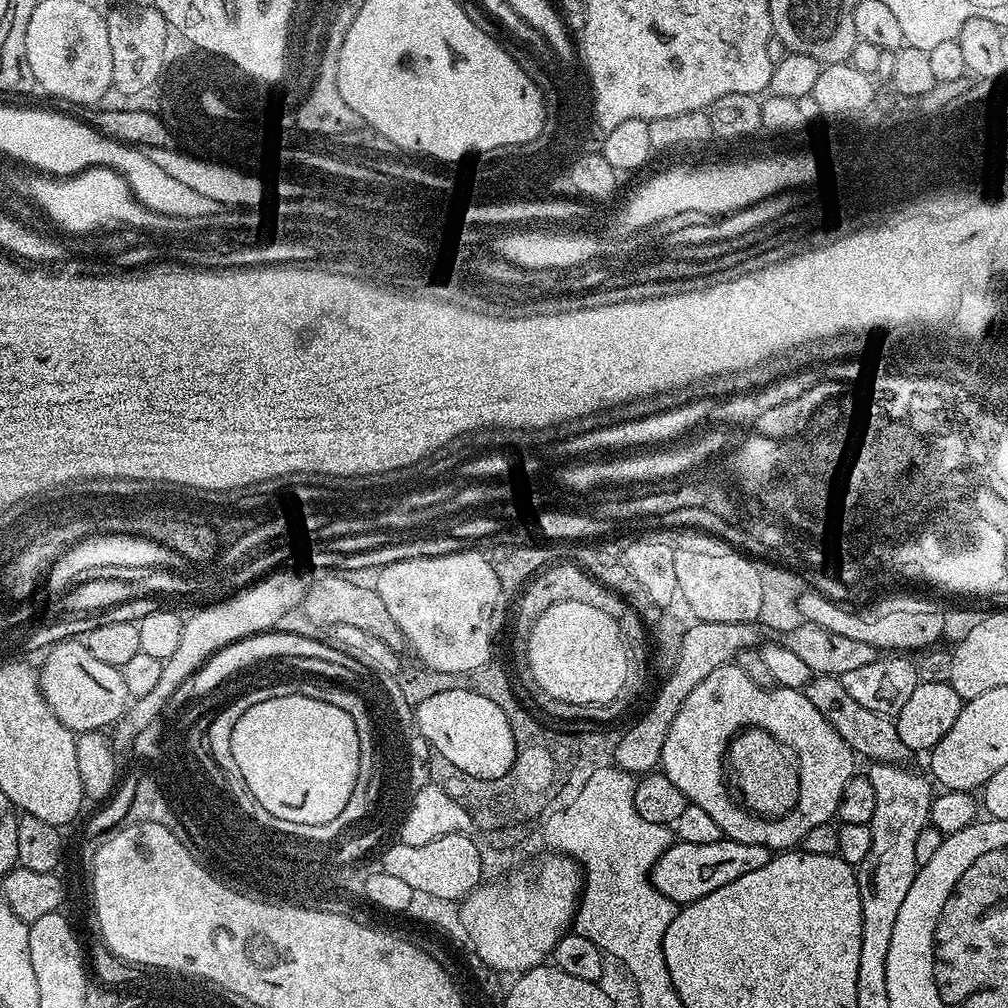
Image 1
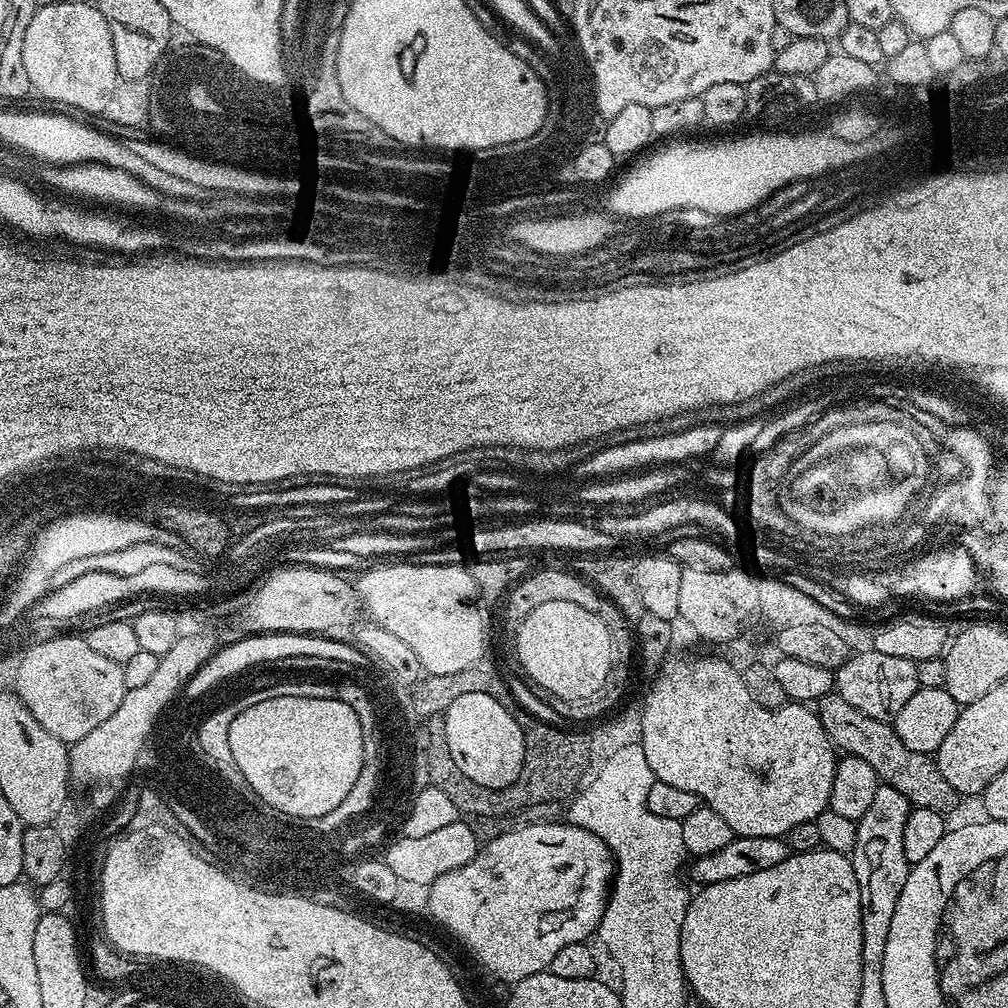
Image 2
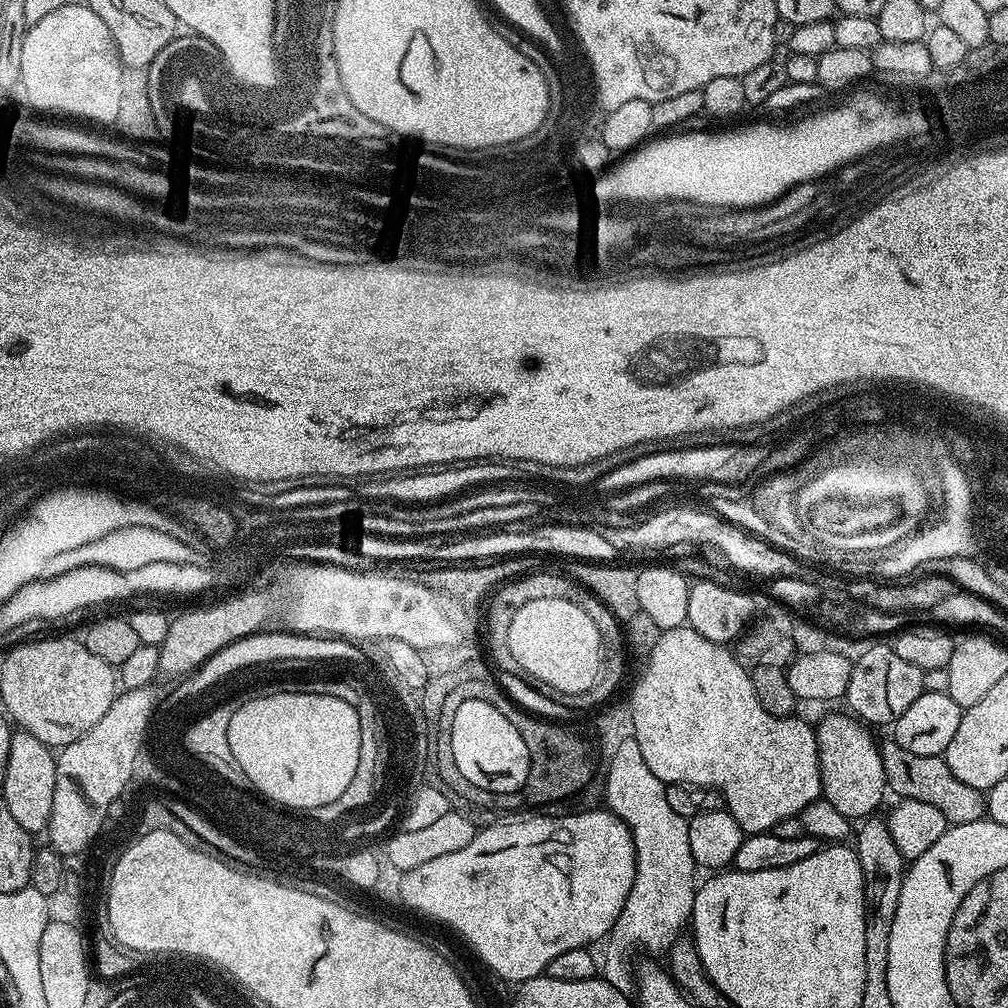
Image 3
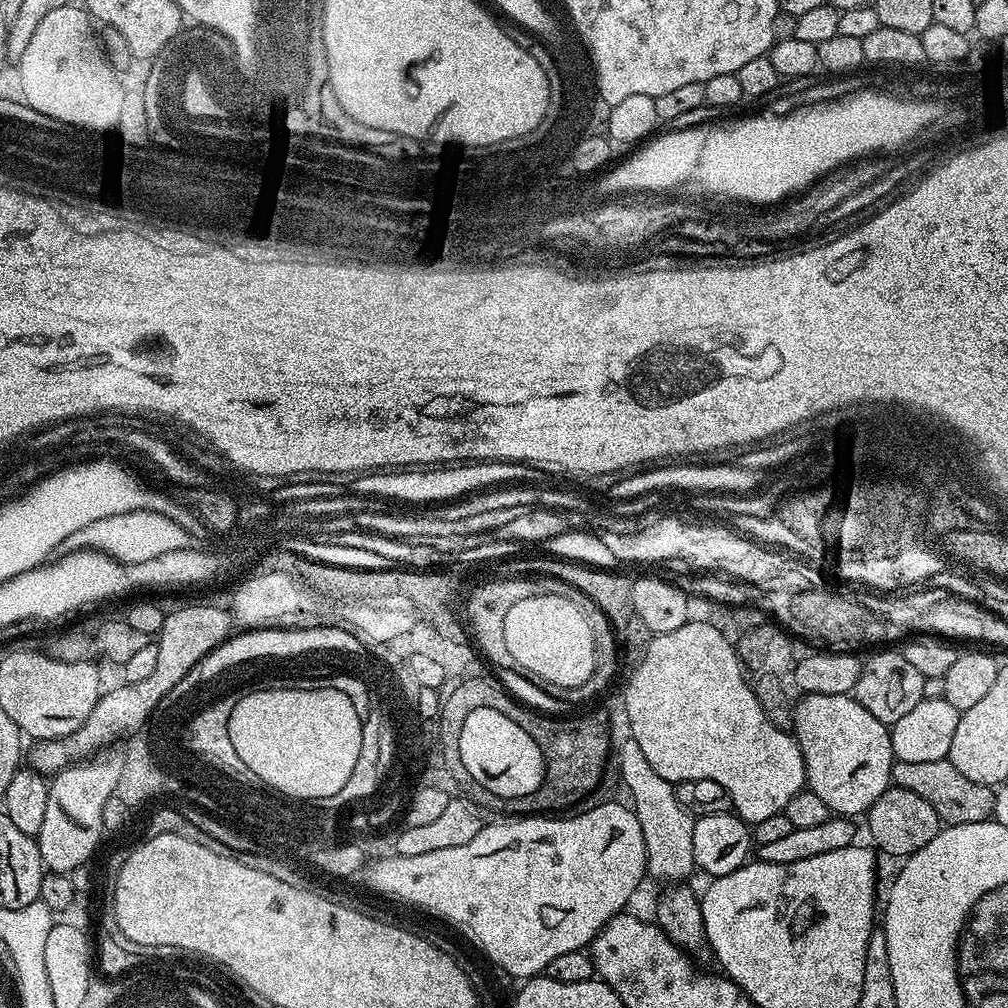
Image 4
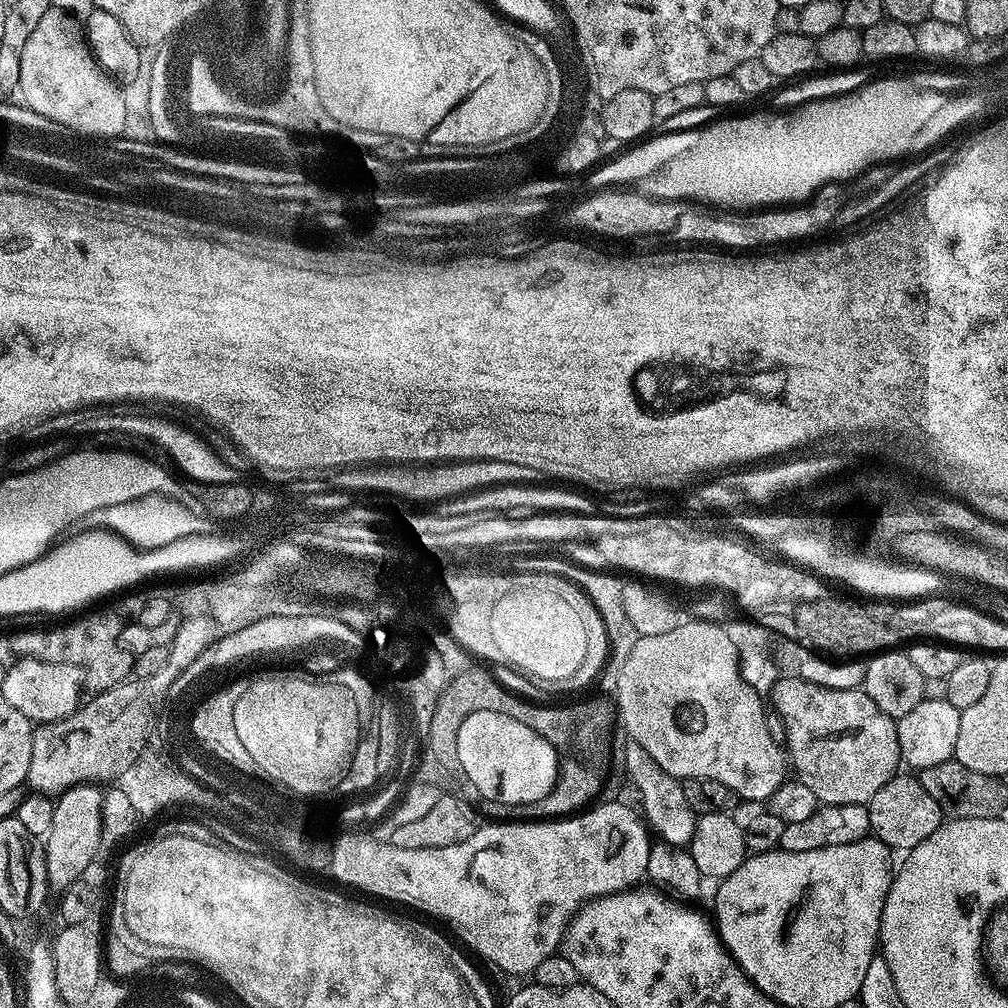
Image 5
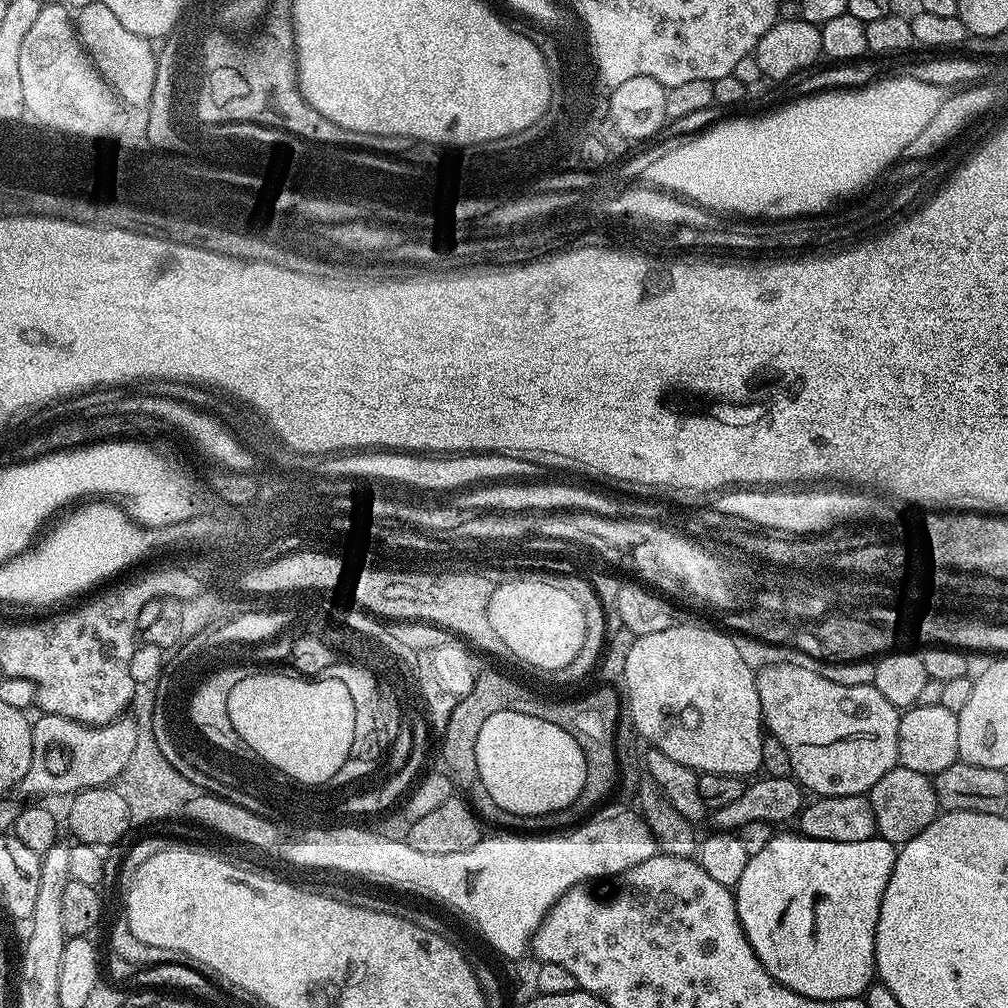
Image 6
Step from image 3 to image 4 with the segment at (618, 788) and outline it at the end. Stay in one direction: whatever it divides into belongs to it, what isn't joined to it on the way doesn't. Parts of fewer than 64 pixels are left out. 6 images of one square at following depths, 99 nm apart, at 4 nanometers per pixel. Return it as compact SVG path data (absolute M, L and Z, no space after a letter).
M628 740L618 748L620 754L620 776L632 795L630 807L635 812L642 826L642 838L648 851L649 877L657 876L668 882L684 882L691 872L694 872L694 817L682 807L676 797L675 787L666 778L662 778L646 762L646 754L642 754L642 746L636 740Z

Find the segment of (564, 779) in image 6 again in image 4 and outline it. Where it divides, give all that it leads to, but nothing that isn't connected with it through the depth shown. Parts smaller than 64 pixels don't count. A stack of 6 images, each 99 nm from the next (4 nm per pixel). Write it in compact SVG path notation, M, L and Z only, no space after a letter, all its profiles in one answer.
M494 714L470 717L470 723L464 728L464 761L474 774L476 783L484 780L484 785L493 788L495 795L504 802L520 795L530 795L544 781L544 755L538 742L528 737L517 722Z

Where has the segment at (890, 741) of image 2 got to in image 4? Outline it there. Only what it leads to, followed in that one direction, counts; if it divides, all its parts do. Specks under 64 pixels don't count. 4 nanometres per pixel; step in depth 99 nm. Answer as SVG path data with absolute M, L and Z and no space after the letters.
M948 759L938 762L896 760L892 765L892 784L902 790L910 790L911 793L918 794L923 801L930 802L945 825L992 819L995 791L982 782L970 782L970 778L965 778Z

